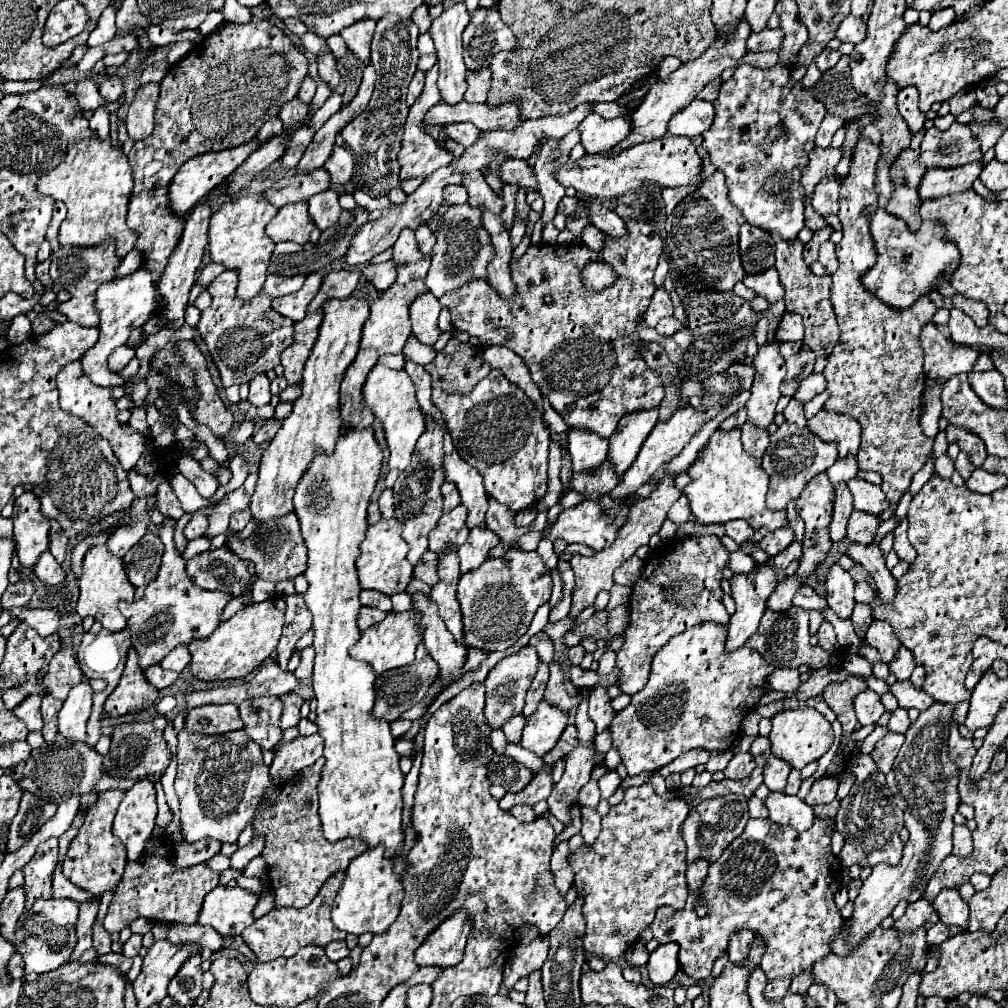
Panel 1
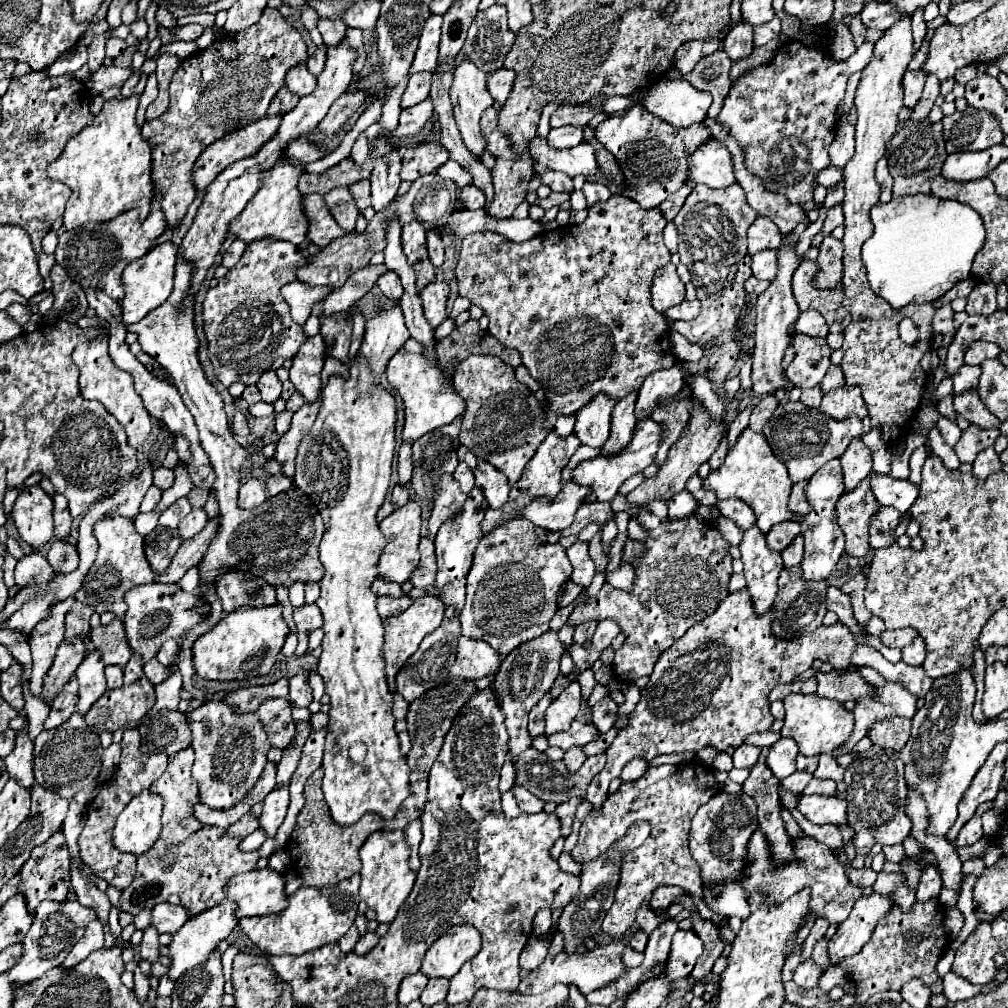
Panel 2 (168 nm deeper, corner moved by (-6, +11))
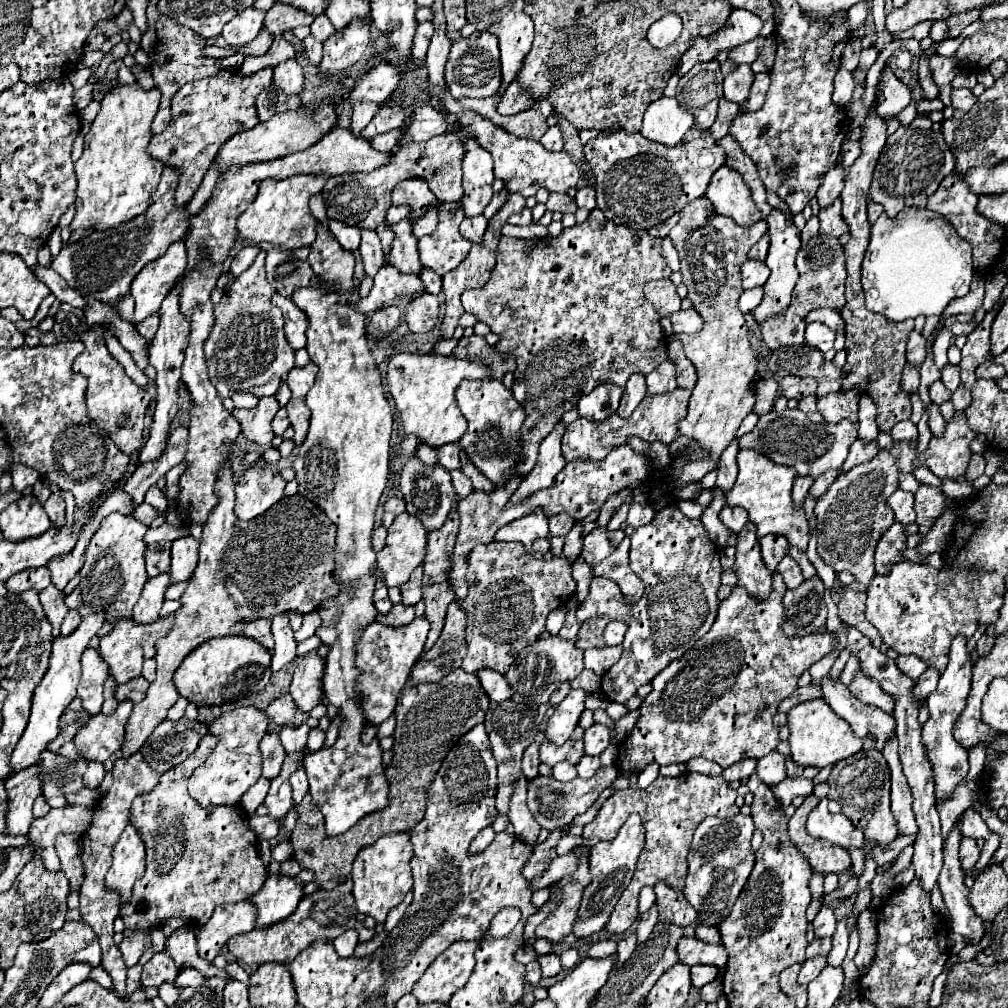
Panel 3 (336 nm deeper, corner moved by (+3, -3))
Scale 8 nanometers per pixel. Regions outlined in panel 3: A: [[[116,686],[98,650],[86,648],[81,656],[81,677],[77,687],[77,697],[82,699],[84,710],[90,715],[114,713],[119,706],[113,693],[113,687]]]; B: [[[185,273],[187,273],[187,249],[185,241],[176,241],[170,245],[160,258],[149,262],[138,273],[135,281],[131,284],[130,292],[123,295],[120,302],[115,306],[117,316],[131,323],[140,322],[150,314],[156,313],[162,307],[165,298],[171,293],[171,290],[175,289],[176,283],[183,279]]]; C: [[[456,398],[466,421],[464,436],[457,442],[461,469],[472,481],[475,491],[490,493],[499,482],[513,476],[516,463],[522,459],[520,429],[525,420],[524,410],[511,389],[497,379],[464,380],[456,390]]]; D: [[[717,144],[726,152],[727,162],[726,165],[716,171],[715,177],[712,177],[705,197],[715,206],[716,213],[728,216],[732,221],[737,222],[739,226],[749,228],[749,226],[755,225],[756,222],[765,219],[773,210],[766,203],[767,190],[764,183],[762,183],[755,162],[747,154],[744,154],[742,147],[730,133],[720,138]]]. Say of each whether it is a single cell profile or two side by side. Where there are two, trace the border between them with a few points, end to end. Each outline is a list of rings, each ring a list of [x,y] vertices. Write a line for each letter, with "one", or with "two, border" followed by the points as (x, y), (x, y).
A: two, border (109, 677), (103, 687), (102, 695), (104, 699), (100, 708), (101, 712)
B: two, border (129, 292), (134, 301), (133, 316), (131, 318), (133, 321)
C: two, border (460, 449), (476, 467), (494, 485)
D: two, border (726, 165), (743, 177), (762, 219)

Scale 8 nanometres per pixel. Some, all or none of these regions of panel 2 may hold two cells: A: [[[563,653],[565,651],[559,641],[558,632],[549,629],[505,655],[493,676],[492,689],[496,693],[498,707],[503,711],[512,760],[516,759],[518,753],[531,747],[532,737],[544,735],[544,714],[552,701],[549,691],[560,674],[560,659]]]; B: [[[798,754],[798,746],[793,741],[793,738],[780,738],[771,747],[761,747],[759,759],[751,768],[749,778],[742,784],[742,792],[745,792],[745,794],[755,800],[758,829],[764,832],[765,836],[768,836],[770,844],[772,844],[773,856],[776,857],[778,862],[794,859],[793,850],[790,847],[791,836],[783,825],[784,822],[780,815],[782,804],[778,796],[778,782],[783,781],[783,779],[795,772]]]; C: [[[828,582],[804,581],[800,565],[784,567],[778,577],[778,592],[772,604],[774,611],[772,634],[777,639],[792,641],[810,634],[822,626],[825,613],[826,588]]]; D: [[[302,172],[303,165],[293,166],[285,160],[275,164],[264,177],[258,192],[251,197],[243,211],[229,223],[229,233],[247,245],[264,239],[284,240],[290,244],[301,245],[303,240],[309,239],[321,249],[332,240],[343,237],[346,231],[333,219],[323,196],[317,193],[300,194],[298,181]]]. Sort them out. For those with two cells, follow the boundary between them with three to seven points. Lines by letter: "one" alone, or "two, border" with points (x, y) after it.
A: two, border (548, 691), (528, 711), (527, 731), (532, 736)
B: two, border (770, 747), (765, 763), (777, 782)
C: one
D: two, border (302, 195), (300, 204), (303, 215), (307, 220), (306, 238)

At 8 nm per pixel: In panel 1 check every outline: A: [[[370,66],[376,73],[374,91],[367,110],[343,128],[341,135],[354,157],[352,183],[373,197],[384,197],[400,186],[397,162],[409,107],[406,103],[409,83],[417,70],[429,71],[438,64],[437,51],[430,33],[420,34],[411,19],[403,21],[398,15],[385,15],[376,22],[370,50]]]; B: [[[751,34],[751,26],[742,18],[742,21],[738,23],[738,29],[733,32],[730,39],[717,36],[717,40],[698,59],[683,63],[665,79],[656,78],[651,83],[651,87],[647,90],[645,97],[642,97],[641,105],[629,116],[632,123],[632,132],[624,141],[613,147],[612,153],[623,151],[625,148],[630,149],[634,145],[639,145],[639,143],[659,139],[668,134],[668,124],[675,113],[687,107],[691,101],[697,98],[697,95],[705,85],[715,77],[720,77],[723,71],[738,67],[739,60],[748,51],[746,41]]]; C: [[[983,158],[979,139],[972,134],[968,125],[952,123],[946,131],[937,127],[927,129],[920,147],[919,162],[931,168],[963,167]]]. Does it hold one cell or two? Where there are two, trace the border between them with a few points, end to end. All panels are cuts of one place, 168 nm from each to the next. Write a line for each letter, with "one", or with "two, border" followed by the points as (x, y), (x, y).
A: two, border (420, 34), (417, 37), (416, 44), (418, 52), (416, 60), (417, 69)
B: one
C: one

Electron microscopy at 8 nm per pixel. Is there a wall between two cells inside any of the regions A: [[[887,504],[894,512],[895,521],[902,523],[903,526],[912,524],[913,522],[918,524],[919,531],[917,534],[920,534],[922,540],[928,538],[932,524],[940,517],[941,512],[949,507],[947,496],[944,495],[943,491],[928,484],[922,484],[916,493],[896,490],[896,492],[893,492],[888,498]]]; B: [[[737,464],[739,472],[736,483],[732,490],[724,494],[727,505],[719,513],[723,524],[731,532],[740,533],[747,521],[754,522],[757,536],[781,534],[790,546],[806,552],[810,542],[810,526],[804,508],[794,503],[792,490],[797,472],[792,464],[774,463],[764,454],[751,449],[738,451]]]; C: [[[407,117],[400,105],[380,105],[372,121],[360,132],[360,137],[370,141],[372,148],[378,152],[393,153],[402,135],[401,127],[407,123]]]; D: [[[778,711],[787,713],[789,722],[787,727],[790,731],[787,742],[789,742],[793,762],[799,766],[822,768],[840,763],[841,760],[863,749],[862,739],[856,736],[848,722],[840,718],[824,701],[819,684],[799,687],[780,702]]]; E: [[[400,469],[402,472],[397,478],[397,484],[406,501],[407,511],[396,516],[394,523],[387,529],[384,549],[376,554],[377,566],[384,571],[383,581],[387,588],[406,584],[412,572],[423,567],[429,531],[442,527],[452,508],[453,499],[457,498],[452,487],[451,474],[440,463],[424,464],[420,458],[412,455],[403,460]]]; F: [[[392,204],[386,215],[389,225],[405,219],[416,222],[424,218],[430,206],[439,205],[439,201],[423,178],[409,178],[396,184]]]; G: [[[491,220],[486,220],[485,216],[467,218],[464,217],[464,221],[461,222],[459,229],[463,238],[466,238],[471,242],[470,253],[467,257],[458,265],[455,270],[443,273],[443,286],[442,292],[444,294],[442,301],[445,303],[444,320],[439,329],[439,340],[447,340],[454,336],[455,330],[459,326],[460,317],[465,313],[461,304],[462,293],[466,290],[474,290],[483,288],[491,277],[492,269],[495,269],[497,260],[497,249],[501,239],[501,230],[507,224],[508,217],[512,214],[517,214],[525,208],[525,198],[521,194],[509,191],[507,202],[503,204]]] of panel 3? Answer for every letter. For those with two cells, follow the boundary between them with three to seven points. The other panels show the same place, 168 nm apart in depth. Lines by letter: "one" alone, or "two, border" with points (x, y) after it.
A: two, border (915, 493), (912, 506), (915, 512), (915, 521)
B: two, border (727, 505), (739, 506), (747, 514), (749, 520)
C: two, border (400, 129), (395, 128), (386, 133), (379, 133), (371, 141)
D: two, border (822, 699), (814, 698), (803, 701), (787, 713)
E: two, border (407, 510), (415, 515), (429, 530)
F: two, border (392, 205), (403, 204), (408, 209), (409, 218)
G: two, border (489, 221), (483, 234), (482, 243), (471, 245)

